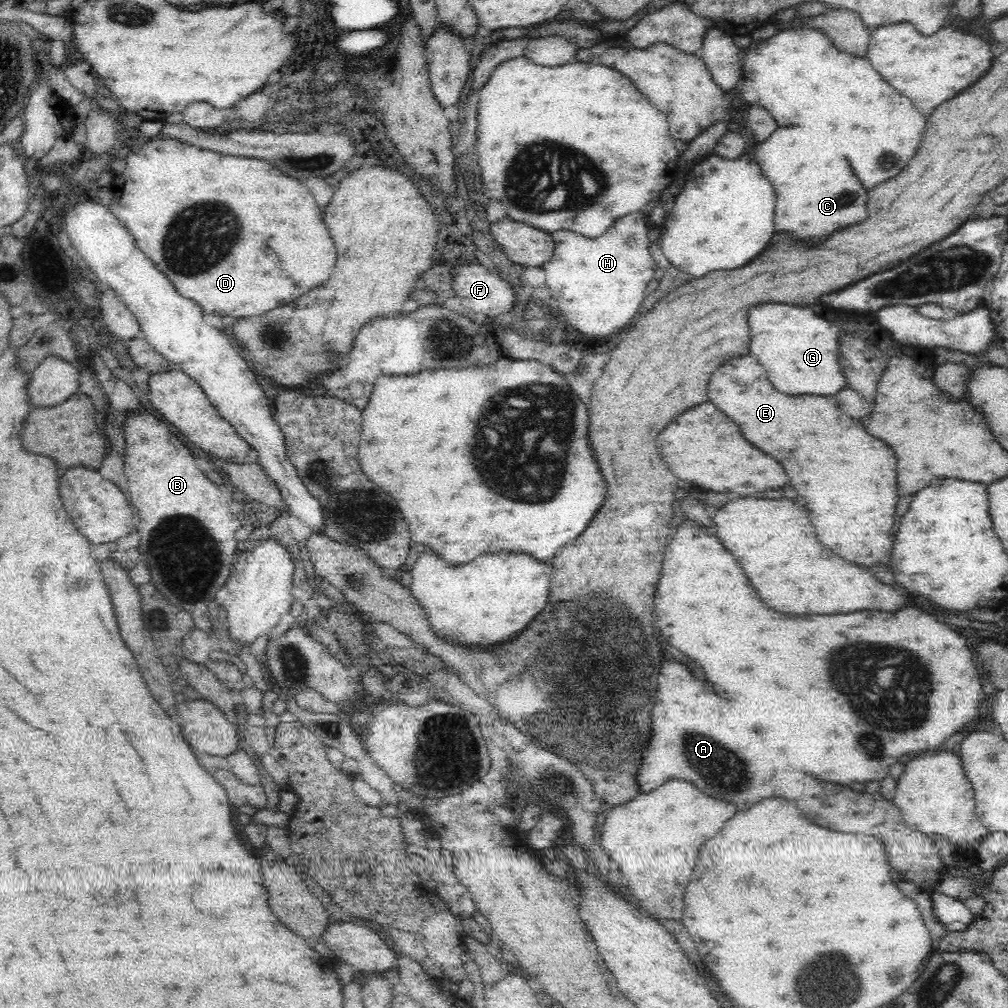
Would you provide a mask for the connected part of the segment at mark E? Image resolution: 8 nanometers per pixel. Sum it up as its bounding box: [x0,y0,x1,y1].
[708,354,898,568]

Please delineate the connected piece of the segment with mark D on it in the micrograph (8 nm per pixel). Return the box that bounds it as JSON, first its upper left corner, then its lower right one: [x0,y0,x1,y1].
[109,138,336,319]

